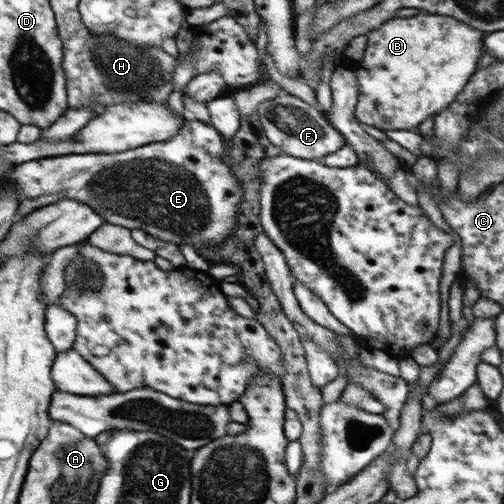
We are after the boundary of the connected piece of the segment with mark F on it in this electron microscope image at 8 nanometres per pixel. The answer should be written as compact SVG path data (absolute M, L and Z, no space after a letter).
M289 93L278 94L272 100L264 101L259 109L259 117L266 137L272 144L281 148L281 152L290 156L308 160L319 160L336 152L345 145L346 139L338 130L334 130L323 111Z

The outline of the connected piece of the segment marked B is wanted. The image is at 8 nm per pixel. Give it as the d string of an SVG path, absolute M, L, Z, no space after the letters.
M419 12L417 15L411 17L391 18L384 22L384 24L381 24L381 26L369 30L366 34L366 38L367 45L364 51L364 58L357 62L354 67L360 90L355 108L355 117L358 122L374 126L374 128L382 130L383 132L386 132L386 130L416 131L420 123L424 122L430 114L436 115L446 109L448 104L450 104L456 98L456 95L466 86L468 79L477 71L477 64L483 53L483 31L451 16L431 15L430 13L424 12Z

